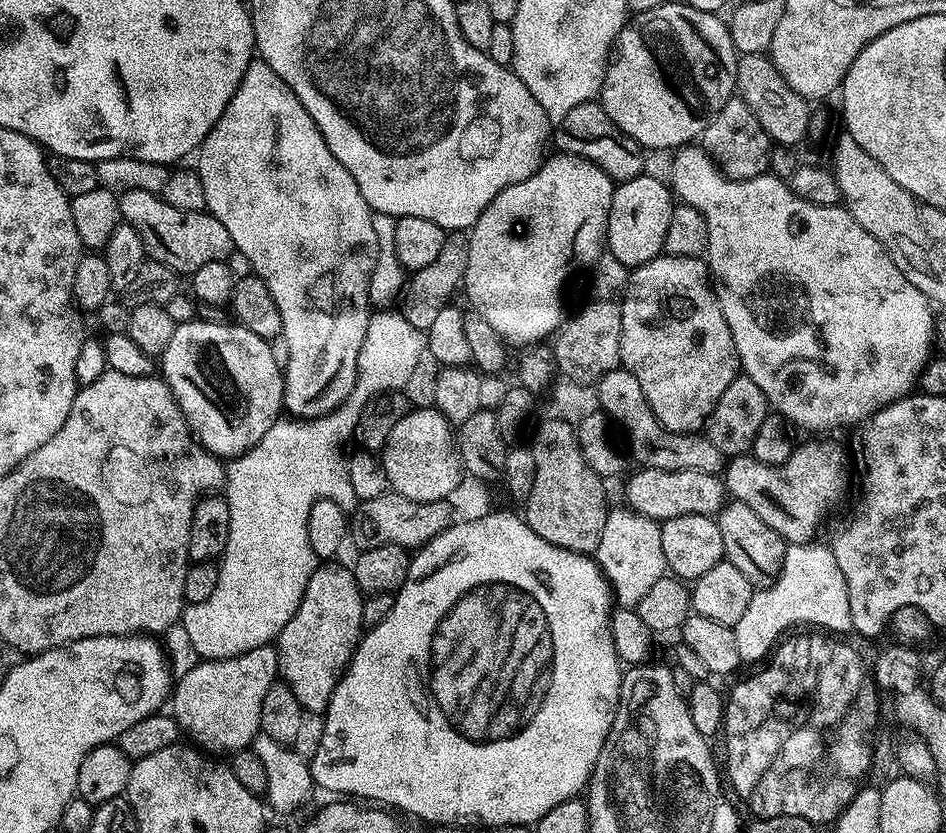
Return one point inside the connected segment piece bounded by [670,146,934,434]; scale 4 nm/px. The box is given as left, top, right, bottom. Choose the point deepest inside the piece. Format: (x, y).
(823, 320)

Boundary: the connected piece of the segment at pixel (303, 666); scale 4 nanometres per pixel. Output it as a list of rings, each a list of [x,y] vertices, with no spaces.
[[[321,563],[314,574],[310,574],[310,582],[306,582],[306,594],[302,594],[302,602],[294,618],[286,622],[274,641],[279,679],[288,685],[294,698],[298,698],[308,714],[327,712],[336,683],[343,676],[344,669],[352,663],[364,628],[362,606],[365,597],[356,585],[351,567],[343,568],[334,563]]]

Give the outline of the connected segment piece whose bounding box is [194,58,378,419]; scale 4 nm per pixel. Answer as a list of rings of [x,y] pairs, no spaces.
[[[254,58],[246,66],[246,74],[242,74],[242,82],[230,98],[222,118],[206,134],[206,138],[201,142],[198,151],[195,153],[194,171],[202,178],[202,190],[206,194],[206,211],[226,230],[230,230],[233,249],[241,251],[250,258],[255,275],[266,282],[270,294],[274,294],[274,302],[278,302],[278,314],[282,314],[282,341],[284,348],[288,351],[288,364],[283,369],[284,374],[284,408],[293,417],[312,419],[315,416],[324,416],[327,412],[332,412],[346,399],[356,385],[356,367],[358,366],[358,354],[362,350],[362,342],[366,338],[368,329],[368,318],[370,315],[370,303],[368,300],[368,287],[370,278],[374,272],[375,259],[378,258],[378,239],[374,234],[374,227],[371,221],[373,211],[369,208],[366,198],[362,198],[362,190],[358,190],[358,182],[350,178],[350,170],[330,154],[330,146],[326,146],[326,138],[322,138],[322,130],[310,118],[310,110],[298,102],[298,94],[270,70],[270,66],[263,58]]]

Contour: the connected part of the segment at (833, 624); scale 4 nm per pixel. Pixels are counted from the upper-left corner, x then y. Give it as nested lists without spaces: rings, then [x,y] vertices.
[[[816,543],[788,544],[784,549],[780,577],[772,583],[771,588],[753,591],[750,606],[746,606],[746,614],[742,614],[742,618],[738,618],[734,625],[734,638],[738,641],[741,661],[763,661],[781,639],[780,632],[787,633],[792,630],[787,628],[792,628],[795,624],[817,624],[820,627],[817,629],[827,630],[832,634],[844,634],[840,632],[847,633],[851,629],[846,578],[842,570],[838,570],[838,562],[831,547],[824,545],[823,548]]]

